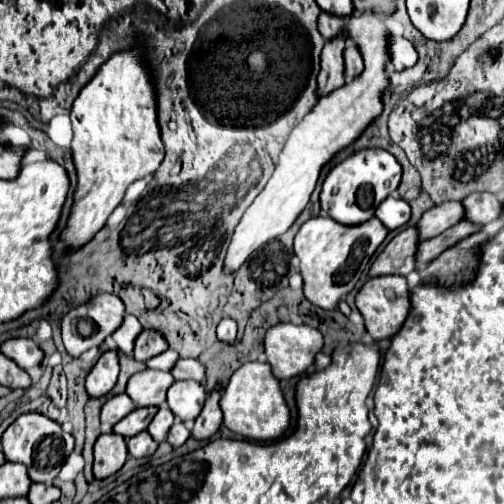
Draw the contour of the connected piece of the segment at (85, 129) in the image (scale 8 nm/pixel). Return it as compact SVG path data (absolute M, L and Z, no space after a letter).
M134 48L130 52L114 54L108 62L102 64L98 74L86 84L76 98L72 112L72 162L76 168L76 190L74 190L74 204L66 228L60 234L60 240L68 250L78 250L94 238L94 234L104 226L108 216L114 208L122 202L128 186L148 174L154 174L164 158L164 144L158 132L156 120L156 90L150 80L150 68L142 58L142 48Z

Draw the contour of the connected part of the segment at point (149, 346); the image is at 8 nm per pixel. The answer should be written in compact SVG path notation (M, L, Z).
M142 330L134 340L134 358L140 362L146 362L164 350L168 350L168 342L158 330Z

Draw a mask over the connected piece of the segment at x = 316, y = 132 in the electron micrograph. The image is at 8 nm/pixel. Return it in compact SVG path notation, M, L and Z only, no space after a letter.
M372 12L352 16L346 24L346 30L350 32L350 40L358 44L366 68L356 80L350 80L342 88L322 96L318 104L312 108L312 112L292 130L284 150L280 152L280 160L274 168L272 178L268 180L264 190L256 196L256 200L250 204L250 208L244 212L232 234L224 260L226 272L236 274L254 250L282 236L294 224L302 208L306 208L306 204L310 202L310 194L314 192L322 166L340 148L352 144L364 132L364 128L382 112L380 96L388 86L388 76L384 72L384 64L388 64L386 36L390 32L384 26L384 20Z

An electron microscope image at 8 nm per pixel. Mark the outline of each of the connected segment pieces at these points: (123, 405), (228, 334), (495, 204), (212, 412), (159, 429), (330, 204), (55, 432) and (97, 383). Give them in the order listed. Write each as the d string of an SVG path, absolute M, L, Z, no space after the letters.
M126 394L112 396L100 408L100 424L102 426L114 426L118 420L122 420L122 416L126 416L132 410L134 410L134 402Z
M224 316L216 328L216 334L218 334L218 340L222 340L222 342L228 342L228 344L236 342L236 322L232 318Z
M474 192L466 196L462 200L462 206L464 206L464 220L478 226L494 222L502 212L502 204L488 192Z
M216 384L214 390L208 394L204 406L202 406L202 412L198 416L198 420L194 420L194 428L192 428L192 436L196 440L208 440L216 434L216 430L220 428L222 424L222 412L218 408L218 400L220 400L220 394L222 394L222 386Z
M162 404L160 410L156 412L156 416L152 418L150 426L148 426L150 436L152 436L156 442L164 442L168 430L170 430L170 426L172 426L172 420L174 420L174 414L170 412L170 408L166 408L166 404Z
M364 148L344 158L330 168L322 182L320 206L322 212L340 224L360 224L374 216L378 204L398 188L402 178L402 168L396 158L382 148Z
M26 412L18 416L2 434L2 452L6 462L20 462L28 468L28 476L32 482L52 484L58 476L64 460L74 450L74 438L62 430L62 426L42 414Z
M106 350L100 354L98 362L86 376L86 390L90 396L104 396L108 394L118 378L118 354L114 350Z

